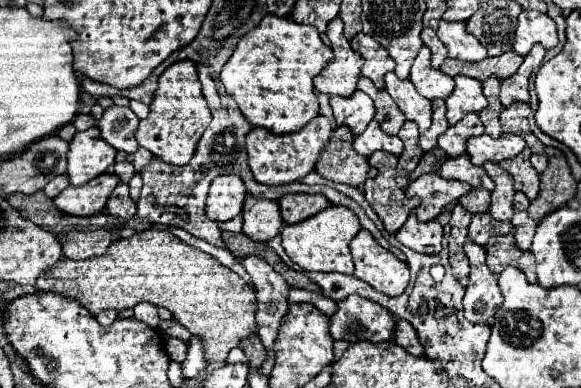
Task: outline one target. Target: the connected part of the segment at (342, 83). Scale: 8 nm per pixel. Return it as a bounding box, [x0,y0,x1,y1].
[313,17,365,97]

